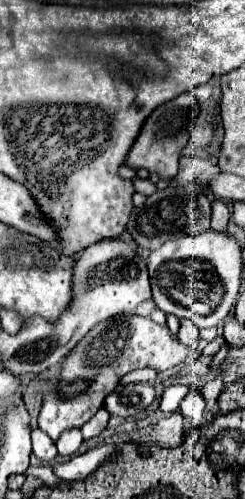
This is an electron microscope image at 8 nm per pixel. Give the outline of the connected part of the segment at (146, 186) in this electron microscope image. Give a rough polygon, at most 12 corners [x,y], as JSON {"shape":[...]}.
{"shape":[[133,178],[139,194],[153,194],[157,190],[149,178]]}

